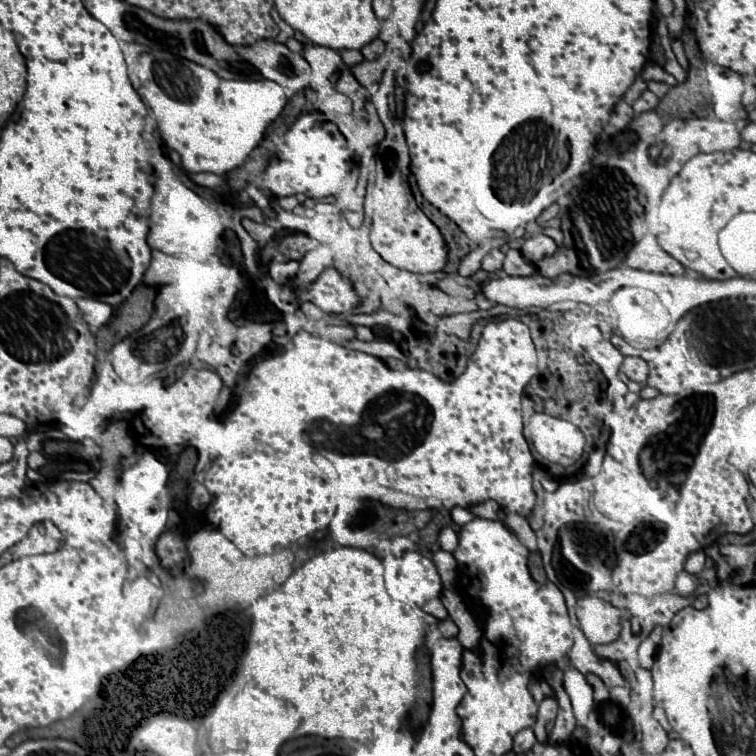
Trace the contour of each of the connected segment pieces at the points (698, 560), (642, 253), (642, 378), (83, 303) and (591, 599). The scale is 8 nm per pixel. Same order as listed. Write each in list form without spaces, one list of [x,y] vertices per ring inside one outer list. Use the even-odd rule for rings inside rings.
[[[700,550],[700,552],[694,552],[692,556],[688,556],[686,564],[684,564],[684,570],[688,574],[700,574],[704,570],[704,562],[706,562],[706,554]]]
[[[646,234],[640,242],[632,246],[628,256],[624,258],[624,264],[636,270],[648,270],[648,272],[660,272],[660,274],[684,274],[684,266],[674,260],[670,254],[666,254],[656,238],[652,234]]]
[[[624,358],[624,364],[622,364],[622,372],[634,380],[634,382],[640,382],[640,384],[646,384],[646,378],[648,378],[648,366],[642,358]]]
[[[78,298],[76,300],[84,322],[90,326],[92,332],[96,332],[102,324],[108,322],[110,314],[112,314],[112,306],[100,302],[100,300],[92,300],[92,298]]]
[[[584,596],[576,604],[576,618],[590,644],[608,644],[620,632],[622,612],[596,596]]]

